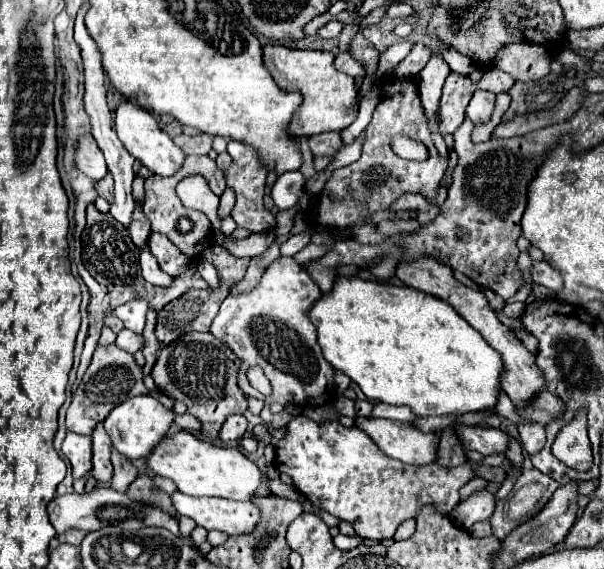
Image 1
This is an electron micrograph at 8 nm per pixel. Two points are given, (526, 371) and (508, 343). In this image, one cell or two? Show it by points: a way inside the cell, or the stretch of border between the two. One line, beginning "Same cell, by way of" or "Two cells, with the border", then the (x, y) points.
Same cell, by way of (520, 357)

